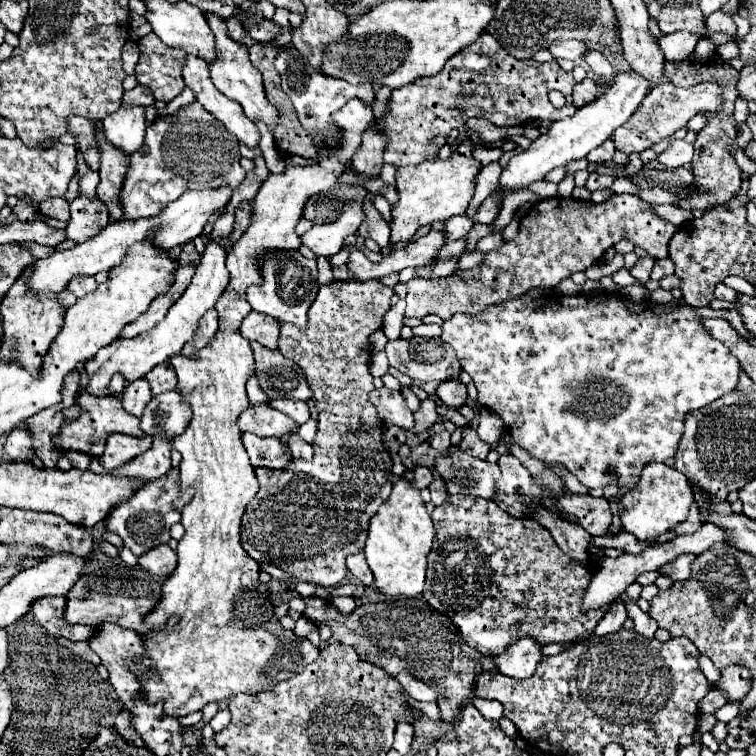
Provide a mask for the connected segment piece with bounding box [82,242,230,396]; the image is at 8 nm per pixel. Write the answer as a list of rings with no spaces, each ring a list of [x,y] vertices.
[[[208,242],[206,244],[206,252],[202,254],[202,260],[196,268],[196,274],[192,278],[192,284],[186,288],[186,292],[182,294],[182,298],[168,310],[166,318],[156,324],[150,332],[138,334],[134,338],[118,338],[116,342],[104,346],[100,350],[100,354],[96,354],[96,358],[92,358],[92,362],[86,362],[88,366],[84,366],[84,372],[88,376],[88,386],[82,388],[88,394],[96,394],[96,396],[104,396],[110,392],[108,388],[108,380],[112,380],[114,374],[122,374],[122,378],[126,380],[126,384],[144,378],[154,366],[162,364],[166,358],[170,358],[172,354],[180,354],[182,346],[192,340],[192,336],[196,334],[198,326],[200,326],[200,318],[212,310],[218,302],[218,298],[224,294],[226,286],[228,286],[228,270],[224,266],[226,260],[226,252],[214,244]]]

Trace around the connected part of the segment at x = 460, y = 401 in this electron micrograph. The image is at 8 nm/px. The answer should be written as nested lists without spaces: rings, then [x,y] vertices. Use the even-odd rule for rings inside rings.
[[[448,380],[448,382],[442,382],[436,390],[436,396],[442,400],[442,404],[446,404],[448,408],[462,408],[468,400],[468,394],[466,394],[466,386],[460,384],[460,382],[454,382],[454,380]]]

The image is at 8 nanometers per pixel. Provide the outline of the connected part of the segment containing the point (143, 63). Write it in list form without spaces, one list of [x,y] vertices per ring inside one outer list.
[[[152,32],[138,40],[140,60],[136,64],[136,78],[140,84],[148,86],[156,100],[170,102],[184,88],[182,68],[186,52],[176,50],[160,42]]]

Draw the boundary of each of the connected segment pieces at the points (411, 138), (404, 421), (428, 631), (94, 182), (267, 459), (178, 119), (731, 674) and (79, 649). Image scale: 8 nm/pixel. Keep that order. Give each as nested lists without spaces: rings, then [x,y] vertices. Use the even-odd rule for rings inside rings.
[[[482,34],[474,44],[466,46],[454,56],[444,64],[440,74],[416,78],[416,82],[392,90],[390,110],[384,118],[384,162],[394,164],[396,168],[434,162],[438,158],[438,150],[444,144],[442,122],[452,114],[452,104],[460,110],[462,118],[470,118],[470,110],[478,108],[476,116],[486,118],[496,126],[526,126],[542,118],[562,120],[576,114],[576,106],[572,104],[572,88],[576,86],[576,80],[570,72],[562,70],[556,60],[544,64],[534,60],[516,60],[490,34]],[[474,54],[476,64],[470,68],[468,56]],[[550,90],[566,94],[566,106],[562,110],[556,110],[548,100]]]
[[[388,388],[372,390],[370,402],[376,406],[378,416],[386,424],[394,424],[394,426],[400,426],[404,430],[414,428],[414,414],[408,408],[408,404],[406,404],[406,400],[404,400],[404,396],[400,392],[388,390]]]
[[[310,596],[304,602],[304,616],[312,622],[328,624],[332,628],[332,636],[340,644],[352,646],[362,660],[386,670],[390,676],[408,672],[414,678],[430,684],[438,694],[442,722],[454,722],[462,706],[470,702],[476,678],[476,662],[468,656],[468,644],[452,620],[432,610],[422,596],[364,604],[350,614],[336,610],[330,600]]]
[[[78,152],[78,174],[80,174],[80,194],[96,198],[94,194],[96,194],[100,176],[98,176],[98,172],[92,172],[92,168],[86,164],[82,152]]]
[[[242,434],[244,448],[252,458],[252,466],[266,466],[266,468],[284,468],[290,464],[292,454],[288,454],[288,444],[284,446],[278,438],[260,438],[256,434]]]
[[[200,104],[182,106],[172,116],[154,120],[146,130],[144,146],[130,156],[130,170],[120,192],[124,218],[138,220],[156,216],[168,202],[180,198],[188,190],[220,186],[234,190],[246,174],[240,166],[240,158],[238,140]]]
[[[728,666],[722,670],[722,680],[716,684],[716,688],[722,688],[730,702],[742,700],[752,688],[752,676],[746,666]]]
[[[56,638],[56,642],[60,642],[60,646],[72,650],[76,656],[92,662],[92,664],[100,664],[100,658],[90,650],[88,642],[70,642],[70,640],[64,640],[64,638]]]

